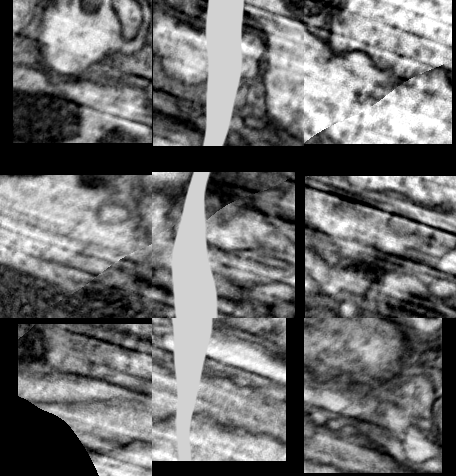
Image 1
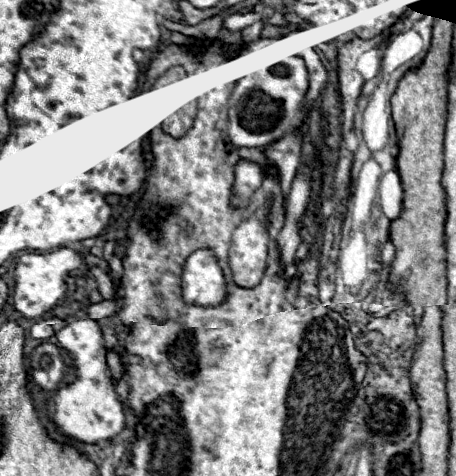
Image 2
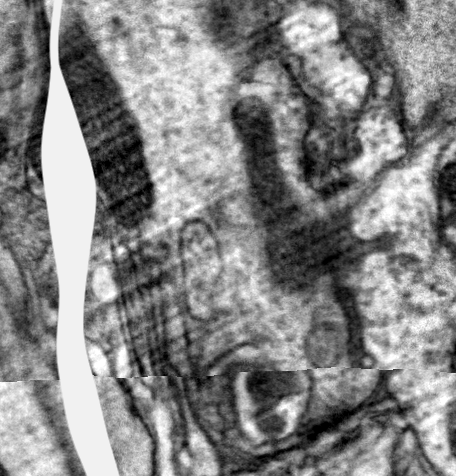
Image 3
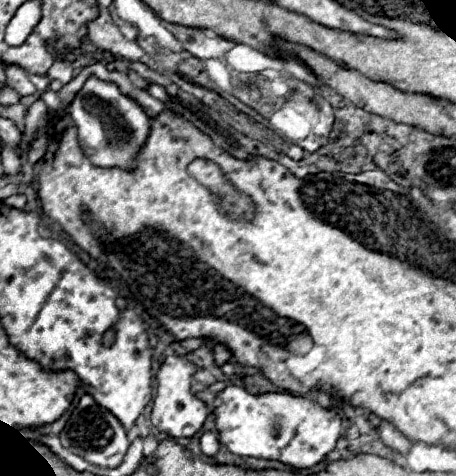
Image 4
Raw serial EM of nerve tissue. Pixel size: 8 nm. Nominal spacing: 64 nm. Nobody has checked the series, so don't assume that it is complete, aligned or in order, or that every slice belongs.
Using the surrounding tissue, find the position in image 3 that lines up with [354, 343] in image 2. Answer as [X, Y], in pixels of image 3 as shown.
[101, 196]

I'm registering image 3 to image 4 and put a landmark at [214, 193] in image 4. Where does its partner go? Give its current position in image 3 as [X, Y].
[204, 280]

